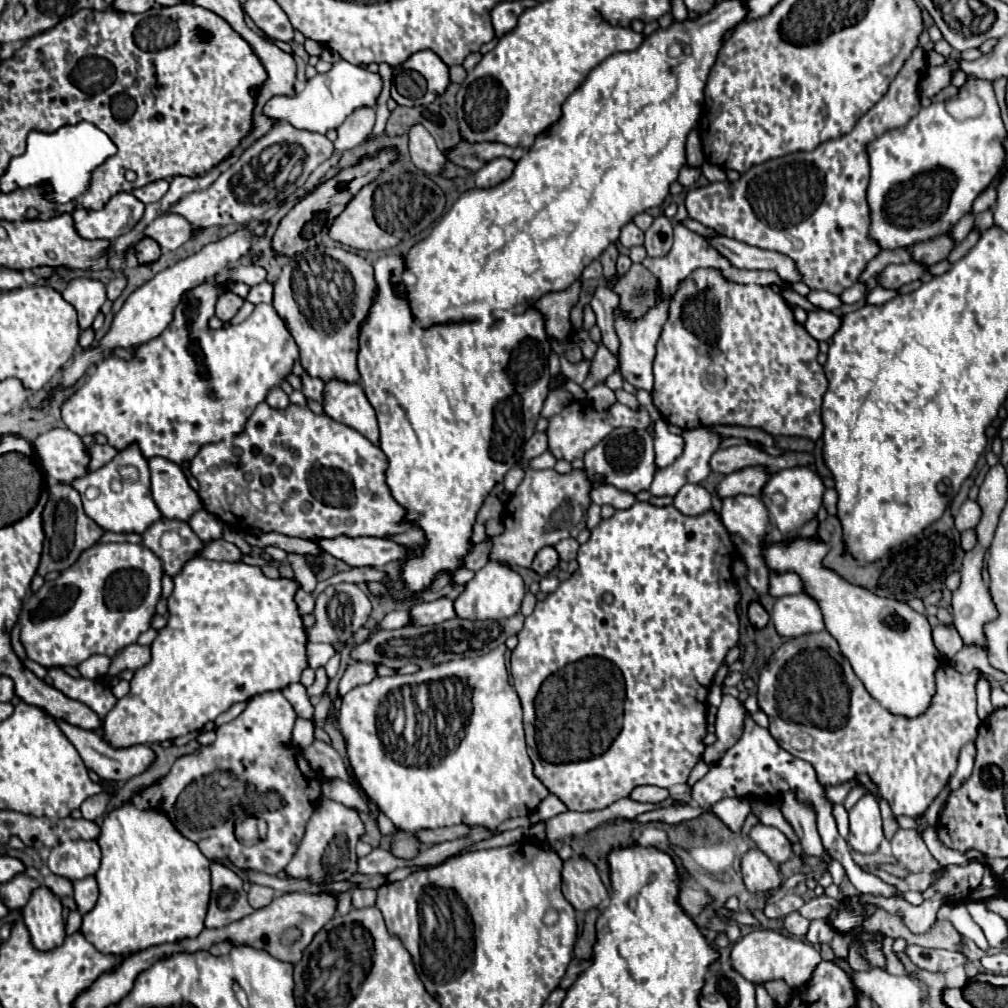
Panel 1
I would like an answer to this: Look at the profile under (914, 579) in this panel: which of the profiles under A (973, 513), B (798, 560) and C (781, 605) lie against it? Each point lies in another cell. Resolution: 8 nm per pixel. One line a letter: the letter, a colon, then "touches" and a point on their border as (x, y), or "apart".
A: touches (955, 526)
B: touches (851, 582)
C: apart

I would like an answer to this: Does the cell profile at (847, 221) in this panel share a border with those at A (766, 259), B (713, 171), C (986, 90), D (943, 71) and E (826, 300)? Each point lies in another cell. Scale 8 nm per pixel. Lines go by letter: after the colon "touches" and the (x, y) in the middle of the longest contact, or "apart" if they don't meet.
A: touches (765, 249)
B: touches (718, 181)
C: touches (869, 176)
D: touches (920, 81)
E: touches (826, 290)

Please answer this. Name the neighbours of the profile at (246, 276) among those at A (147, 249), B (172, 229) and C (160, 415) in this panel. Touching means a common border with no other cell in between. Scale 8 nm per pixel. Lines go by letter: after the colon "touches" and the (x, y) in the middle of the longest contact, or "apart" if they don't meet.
A: apart
B: apart
C: touches (224, 281)

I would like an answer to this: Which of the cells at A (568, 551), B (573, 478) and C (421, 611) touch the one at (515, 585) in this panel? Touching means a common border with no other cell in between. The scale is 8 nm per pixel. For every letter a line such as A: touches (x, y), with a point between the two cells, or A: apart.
A: apart
B: touches (501, 562)
C: touches (454, 609)

